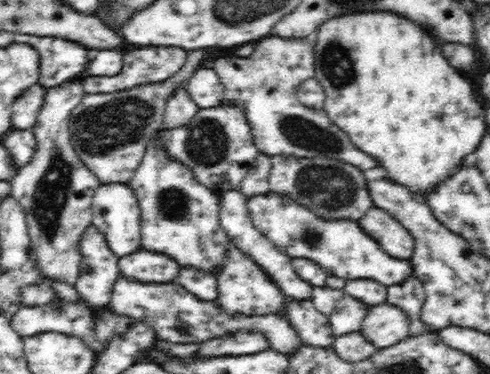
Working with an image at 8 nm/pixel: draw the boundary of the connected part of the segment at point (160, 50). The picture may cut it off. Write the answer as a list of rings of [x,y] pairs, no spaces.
[[[140,47],[123,55],[123,69],[115,77],[87,77],[83,79],[86,95],[105,95],[105,93],[115,93],[150,83],[159,83],[173,77],[184,66],[188,53],[177,47]]]

